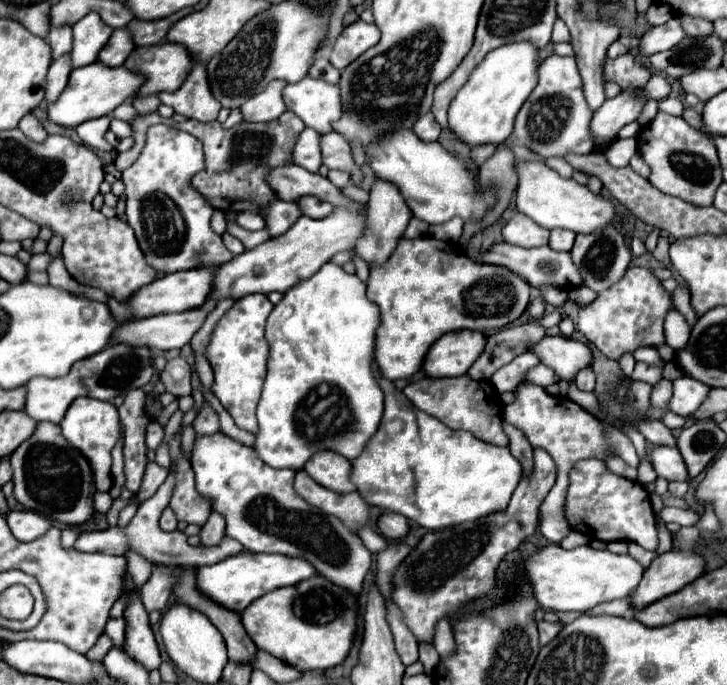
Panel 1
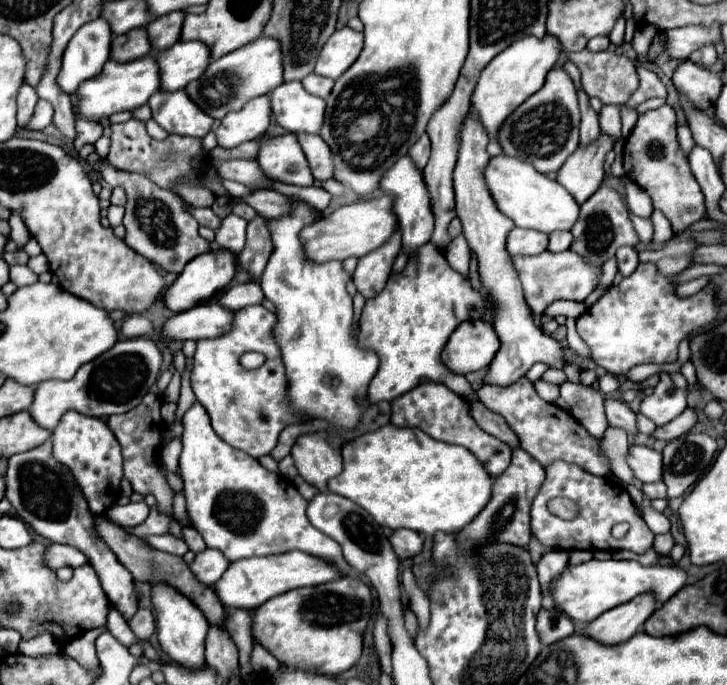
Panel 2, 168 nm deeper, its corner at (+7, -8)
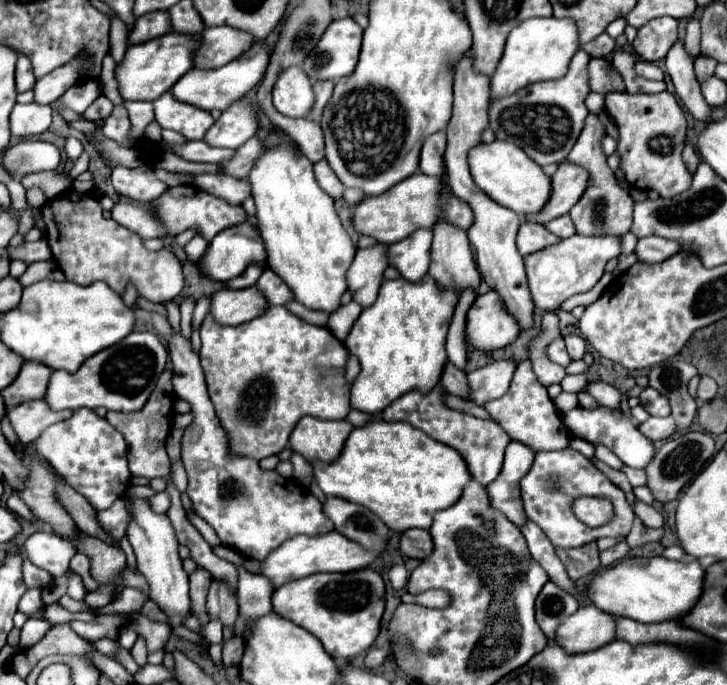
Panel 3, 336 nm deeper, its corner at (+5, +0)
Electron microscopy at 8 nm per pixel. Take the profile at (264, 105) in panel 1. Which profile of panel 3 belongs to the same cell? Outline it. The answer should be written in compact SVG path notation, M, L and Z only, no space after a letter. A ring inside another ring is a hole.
M242 98L222 112L216 124L206 132L204 142L214 148L236 150L256 134L256 128L258 128L256 112L248 104L248 100Z

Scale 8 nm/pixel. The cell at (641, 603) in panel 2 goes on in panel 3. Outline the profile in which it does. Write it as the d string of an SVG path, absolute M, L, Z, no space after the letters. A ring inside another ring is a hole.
M580 606L574 616L556 628L554 644L566 654L596 650L614 640L614 620L596 606Z

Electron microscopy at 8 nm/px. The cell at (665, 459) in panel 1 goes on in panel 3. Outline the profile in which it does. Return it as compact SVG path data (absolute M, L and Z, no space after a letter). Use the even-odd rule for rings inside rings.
M598 406L598 408L574 408L566 414L562 414L562 422L568 428L568 432L576 438L582 438L594 446L602 444L606 448L610 448L626 466L632 468L646 468L646 464L652 460L654 456L654 444L652 440L646 440L646 436L642 436L642 432L638 432L638 428L632 424L632 420L622 412L620 416L616 414L620 412L620 408L606 408L606 406Z

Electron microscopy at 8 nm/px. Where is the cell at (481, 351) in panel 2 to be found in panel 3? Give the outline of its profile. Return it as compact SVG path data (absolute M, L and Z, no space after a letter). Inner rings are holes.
M490 290L474 300L466 316L466 334L476 350L498 350L520 334L518 320L504 308L498 292Z

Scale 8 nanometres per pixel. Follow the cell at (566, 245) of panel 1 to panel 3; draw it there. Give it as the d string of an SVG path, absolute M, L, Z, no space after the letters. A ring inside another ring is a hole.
M568 214L550 220L550 222L546 224L546 228L548 228L552 234L560 236L560 238L568 238L568 236L572 236L572 234L576 232L576 230L574 230L574 224L572 224L572 220L570 220Z

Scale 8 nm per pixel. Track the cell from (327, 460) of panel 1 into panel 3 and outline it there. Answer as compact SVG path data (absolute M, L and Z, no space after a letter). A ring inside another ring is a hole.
M302 416L290 436L290 448L300 452L306 460L334 462L342 446L352 432L348 420L320 420L314 416Z

